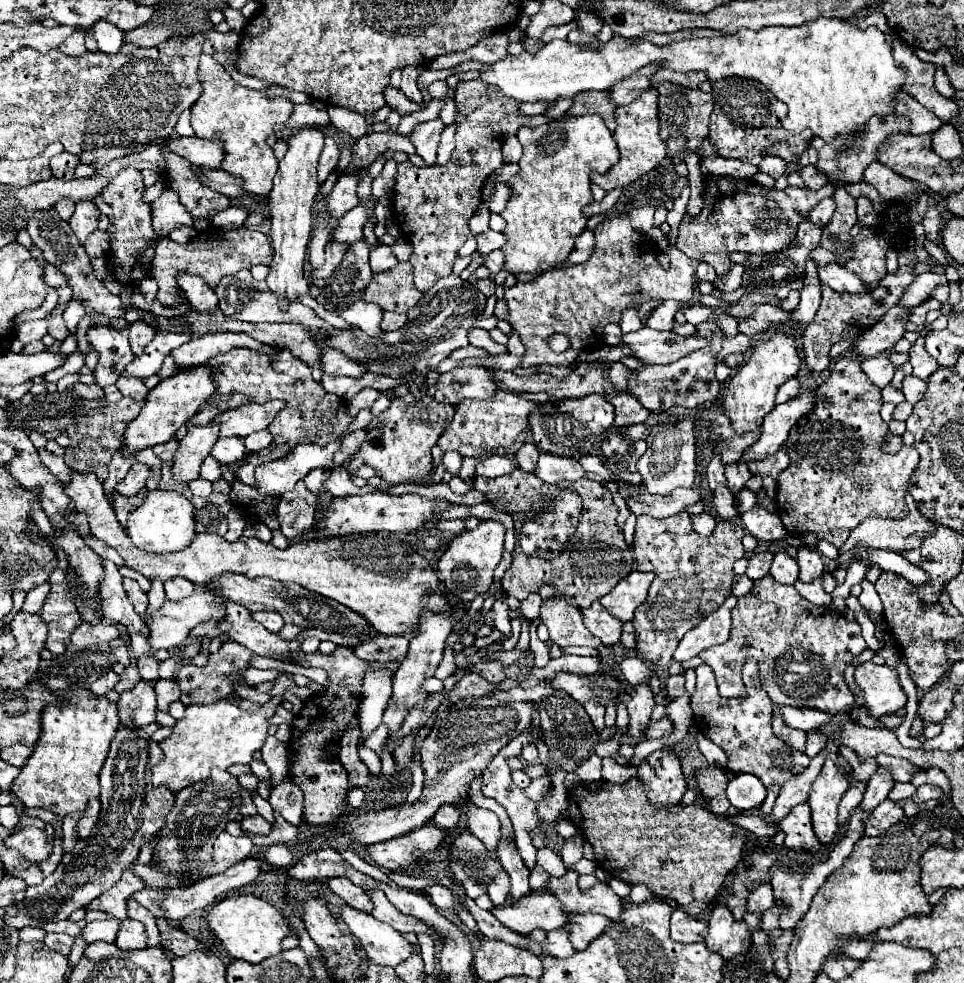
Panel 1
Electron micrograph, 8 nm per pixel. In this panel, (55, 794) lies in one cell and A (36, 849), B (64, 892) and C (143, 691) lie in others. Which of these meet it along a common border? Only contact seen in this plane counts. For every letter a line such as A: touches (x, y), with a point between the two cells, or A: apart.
A: apart
B: touches (104, 761)
C: touches (118, 714)

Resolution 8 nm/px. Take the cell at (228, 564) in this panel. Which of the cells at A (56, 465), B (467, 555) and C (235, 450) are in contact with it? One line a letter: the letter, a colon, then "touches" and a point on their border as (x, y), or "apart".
A: touches (69, 479)
B: touches (441, 582)
C: apart

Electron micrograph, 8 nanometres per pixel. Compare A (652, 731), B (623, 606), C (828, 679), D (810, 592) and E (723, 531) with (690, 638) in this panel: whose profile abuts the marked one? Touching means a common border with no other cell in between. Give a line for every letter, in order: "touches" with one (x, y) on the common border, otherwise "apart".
A: apart
B: apart
C: touches (729, 631)
D: apart
E: touches (697, 625)

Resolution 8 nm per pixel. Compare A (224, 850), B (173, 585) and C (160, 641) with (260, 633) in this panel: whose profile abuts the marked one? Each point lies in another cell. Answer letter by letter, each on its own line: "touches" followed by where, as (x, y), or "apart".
A: apart
B: apart
C: touches (209, 621)

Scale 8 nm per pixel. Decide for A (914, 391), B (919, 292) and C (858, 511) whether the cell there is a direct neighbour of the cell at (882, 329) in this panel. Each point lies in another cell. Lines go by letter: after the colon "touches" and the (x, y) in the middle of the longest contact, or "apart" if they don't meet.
A: apart
B: touches (903, 306)
C: touches (856, 353)

